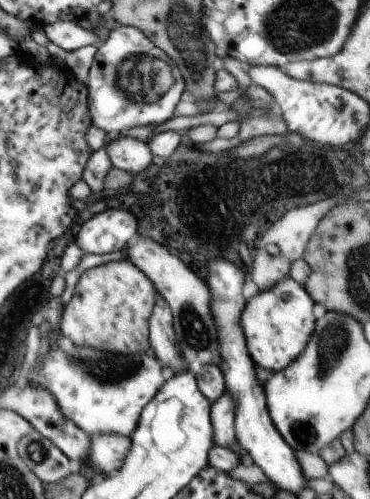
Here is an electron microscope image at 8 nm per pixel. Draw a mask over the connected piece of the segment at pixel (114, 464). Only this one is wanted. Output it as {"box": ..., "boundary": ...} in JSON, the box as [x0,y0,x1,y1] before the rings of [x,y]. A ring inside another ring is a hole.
{"box":[77,434,131,483],"boundary":[[[95,434],[90,436],[91,449],[87,461],[77,469],[89,483],[98,478],[97,473],[109,475],[123,467],[123,461],[131,447],[130,436],[119,434]]]}

